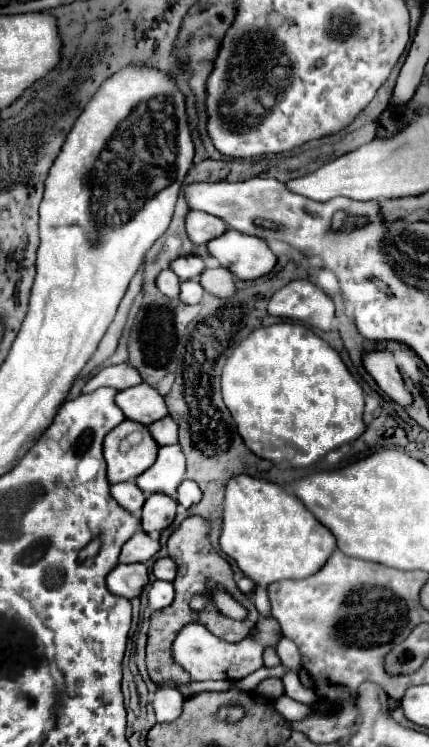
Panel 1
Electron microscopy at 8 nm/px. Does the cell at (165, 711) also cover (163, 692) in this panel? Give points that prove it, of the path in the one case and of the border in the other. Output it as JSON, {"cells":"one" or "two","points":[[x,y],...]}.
{"cells":"one","points":[[161,702]]}

